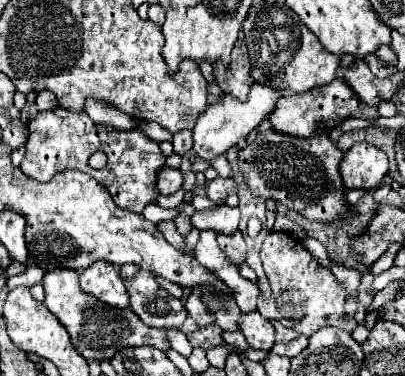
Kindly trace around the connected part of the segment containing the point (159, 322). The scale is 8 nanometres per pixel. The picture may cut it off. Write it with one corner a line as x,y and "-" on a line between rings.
139,270
139,272
133,276
133,280
125,282
125,286
127,286
127,292
129,292
129,296
131,296
131,308
133,308
133,312
135,312
145,324
149,324
149,326
153,326
153,328
165,328
165,330
167,330
167,336
169,336
169,346
171,346
173,350
177,350
179,354
183,354
185,358
189,358
189,354
191,354
193,348
191,348
191,344
189,344
189,340
187,340
187,334
181,332
181,326
183,326
183,322
185,322
185,318
187,318
187,310
183,308
181,300
179,300
179,298
173,298
165,288
161,288
161,286
155,282
155,274
153,274
153,272

